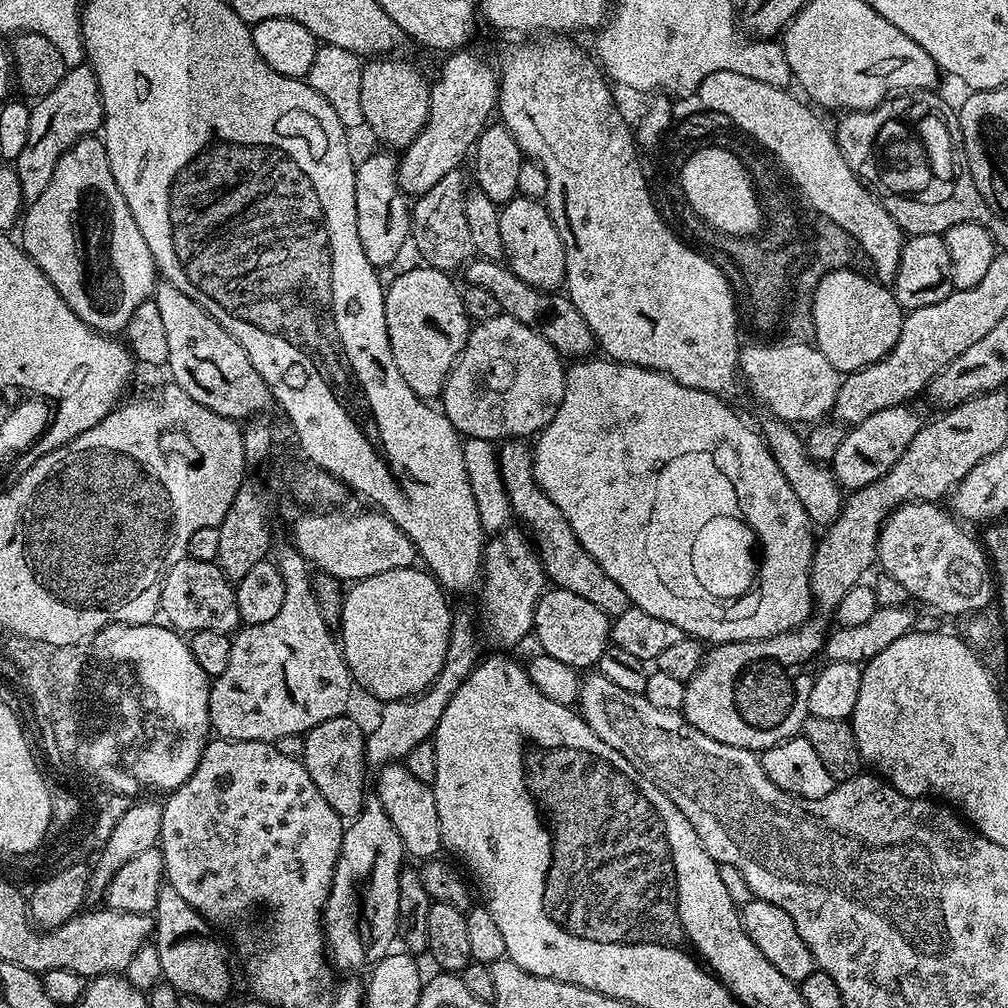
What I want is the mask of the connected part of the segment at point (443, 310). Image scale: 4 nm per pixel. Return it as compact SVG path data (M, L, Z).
M419 267L406 269L401 276L393 278L392 285L387 285L384 309L398 374L406 378L406 386L416 396L428 402L433 399L431 396L439 397L443 393L444 382L468 341L470 321L461 289L456 289L453 277L442 270Z

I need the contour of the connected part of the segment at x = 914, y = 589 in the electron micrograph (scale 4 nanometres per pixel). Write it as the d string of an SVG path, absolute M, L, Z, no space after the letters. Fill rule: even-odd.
M909 502L901 504L887 520L880 533L878 564L883 575L892 576L900 585L905 586L913 601L921 600L948 616L967 617L974 612L982 612L994 600L994 573L989 564L981 541L959 528L961 525L947 511L940 509L936 502Z

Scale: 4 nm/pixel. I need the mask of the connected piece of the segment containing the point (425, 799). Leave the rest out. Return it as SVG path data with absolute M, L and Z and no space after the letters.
M403 762L383 765L377 772L380 773L374 776L375 799L382 802L386 818L394 822L394 830L398 830L398 838L402 838L405 853L409 857L417 856L420 862L439 857L444 848L444 839L442 822L438 822L438 802L431 784L418 782L418 778L406 770Z

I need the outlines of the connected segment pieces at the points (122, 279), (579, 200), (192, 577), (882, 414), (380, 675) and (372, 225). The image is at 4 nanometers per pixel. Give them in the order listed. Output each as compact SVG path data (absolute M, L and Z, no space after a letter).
M99 135L83 136L58 158L48 188L27 205L19 232L25 254L50 278L66 306L96 332L123 333L134 310L153 299L158 269L138 222L134 222L134 214L130 214L130 206L126 206L126 198L122 198L122 190L118 190L118 182L114 182L114 174L110 174L110 158L106 158L106 146Z
M548 34L543 37L544 40L541 44L520 44L513 52L508 52L501 58L500 64L498 63L498 116L502 123L508 127L510 134L514 134L514 138L518 142L521 152L529 161L535 161L539 164L541 170L545 172L548 179L548 194L546 197L546 207L549 214L552 215L554 226L558 230L558 234L564 243L564 253L566 254L566 274L564 275L564 284L566 285L566 295L571 300L572 305L578 310L578 314L582 314L582 318L586 318L586 326L590 326L590 330L596 335L596 342L599 351L603 353L607 359L614 360L618 364L633 364L639 368L649 368L652 372L663 372L665 376L669 376L672 380L676 380L682 386L690 386L694 390L702 390L703 392L712 392L715 396L721 398L729 398L736 392L736 387L741 387L742 377L740 374L740 353L742 351L742 343L740 344L740 328L736 325L736 300L734 295L733 285L730 283L729 277L723 268L719 268L715 262L707 255L695 252L688 244L683 244L674 233L668 229L668 224L664 221L662 213L656 209L656 204L652 201L652 192L648 189L648 180L644 177L644 172L640 169L640 164L636 161L636 148L638 149L638 141L634 135L633 125L622 118L619 113L619 108L613 103L613 89L610 87L609 81L606 79L605 73L602 71L601 65L597 63L591 55L587 56L578 45L575 44L575 39L569 38L564 34Z
M191 558L173 564L165 574L160 591L160 612L165 616L163 619L180 634L191 634L202 630L232 634L242 624L233 581L224 575L215 562Z
M901 406L899 408L887 408L878 410L878 414L872 414L860 424L851 425L844 433L844 441L834 453L834 458L830 463L832 475L840 483L841 489L855 490L865 488L867 484L872 484L875 480L881 480L894 464L906 454L910 442L914 442L914 434L922 427L922 419L916 412L911 412L911 407Z
M420 566L391 568L382 574L355 581L345 591L338 625L338 640L353 681L359 687L361 684L370 695L377 696L380 702L406 700L423 694L442 670L446 658L454 619L447 599L449 597L436 577Z
M379 151L356 164L354 202L358 218L358 242L362 242L362 250L373 268L383 270L387 264L399 258L404 243L409 243L412 217L409 201L396 181L397 157L391 151Z

